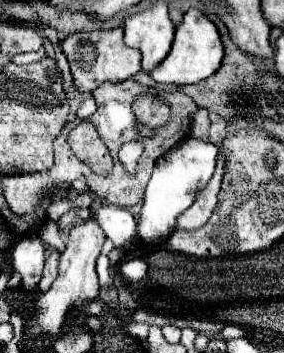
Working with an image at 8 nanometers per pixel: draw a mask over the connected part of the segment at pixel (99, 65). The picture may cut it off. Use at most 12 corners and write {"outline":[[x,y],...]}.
{"outline":[[121,27],[71,33],[61,49],[77,91],[141,71]]}

